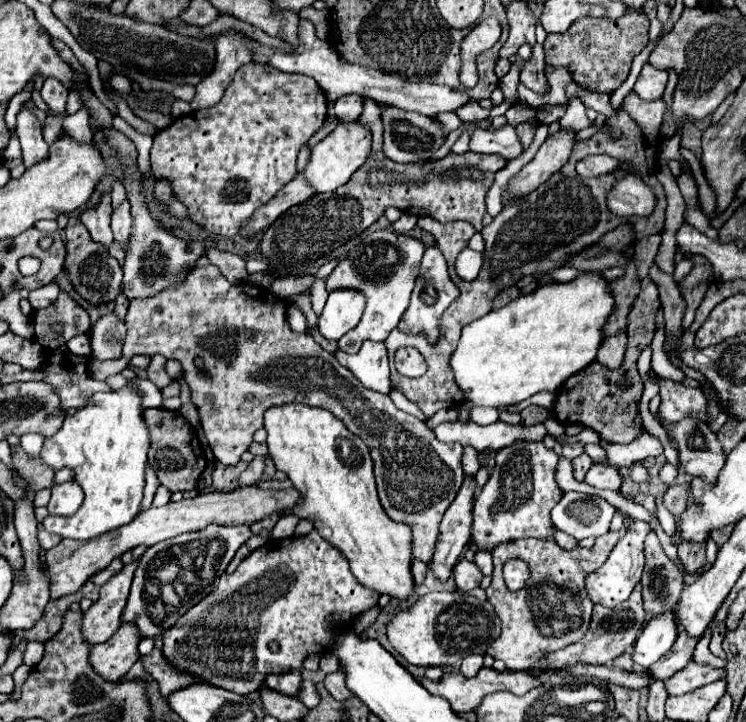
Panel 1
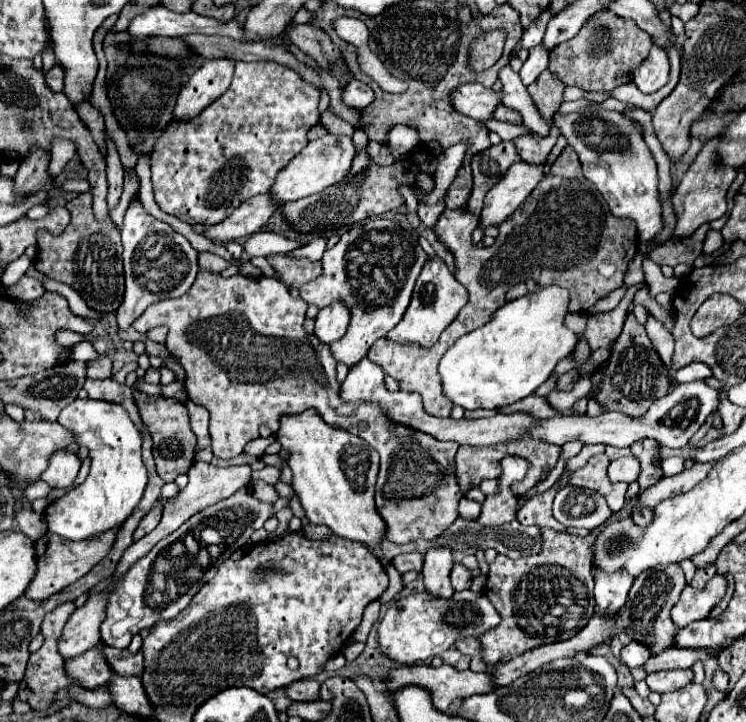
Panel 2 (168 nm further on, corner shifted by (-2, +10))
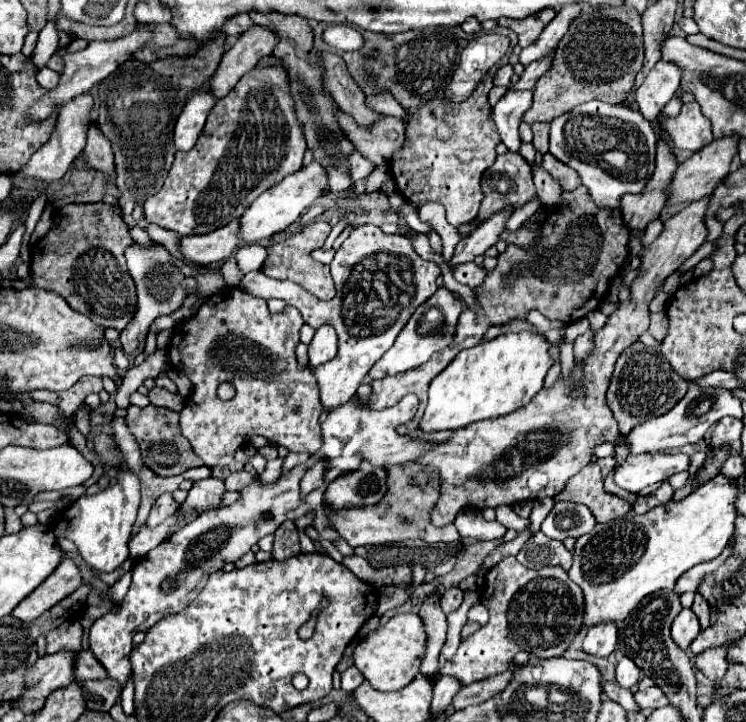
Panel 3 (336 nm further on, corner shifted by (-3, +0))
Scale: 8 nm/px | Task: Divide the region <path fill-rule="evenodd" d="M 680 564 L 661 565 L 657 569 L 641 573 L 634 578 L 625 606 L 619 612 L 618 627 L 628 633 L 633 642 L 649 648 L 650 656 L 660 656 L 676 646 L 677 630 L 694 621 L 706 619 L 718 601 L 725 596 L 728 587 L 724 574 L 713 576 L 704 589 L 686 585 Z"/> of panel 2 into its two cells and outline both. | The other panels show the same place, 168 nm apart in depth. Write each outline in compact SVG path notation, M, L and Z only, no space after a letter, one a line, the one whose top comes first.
M680 564L661 565L657 569L641 573L634 578L625 606L619 612L618 627L628 633L633 642L649 648L650 656L660 656L676 646L678 627L673 624L670 612L679 601L679 596L686 587L686 579Z
M715 574L701 590L686 585L679 596L679 601L670 612L673 624L680 630L694 621L706 619L718 601L725 596L727 587L724 574Z

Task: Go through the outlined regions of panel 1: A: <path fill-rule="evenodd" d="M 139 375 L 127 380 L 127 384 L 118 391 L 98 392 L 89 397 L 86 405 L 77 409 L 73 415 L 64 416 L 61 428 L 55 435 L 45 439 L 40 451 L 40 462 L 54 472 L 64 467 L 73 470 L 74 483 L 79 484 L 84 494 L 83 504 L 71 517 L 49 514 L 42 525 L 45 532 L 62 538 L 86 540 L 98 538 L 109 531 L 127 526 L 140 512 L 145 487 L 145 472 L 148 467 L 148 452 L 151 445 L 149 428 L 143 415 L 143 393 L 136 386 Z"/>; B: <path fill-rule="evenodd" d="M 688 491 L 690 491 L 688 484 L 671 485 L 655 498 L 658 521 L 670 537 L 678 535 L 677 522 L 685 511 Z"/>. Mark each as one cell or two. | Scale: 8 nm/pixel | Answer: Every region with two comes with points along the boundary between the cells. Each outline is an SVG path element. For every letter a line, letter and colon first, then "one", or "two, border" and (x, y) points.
A: one
B: two, border (665, 491), (662, 495), (662, 504), (676, 522)

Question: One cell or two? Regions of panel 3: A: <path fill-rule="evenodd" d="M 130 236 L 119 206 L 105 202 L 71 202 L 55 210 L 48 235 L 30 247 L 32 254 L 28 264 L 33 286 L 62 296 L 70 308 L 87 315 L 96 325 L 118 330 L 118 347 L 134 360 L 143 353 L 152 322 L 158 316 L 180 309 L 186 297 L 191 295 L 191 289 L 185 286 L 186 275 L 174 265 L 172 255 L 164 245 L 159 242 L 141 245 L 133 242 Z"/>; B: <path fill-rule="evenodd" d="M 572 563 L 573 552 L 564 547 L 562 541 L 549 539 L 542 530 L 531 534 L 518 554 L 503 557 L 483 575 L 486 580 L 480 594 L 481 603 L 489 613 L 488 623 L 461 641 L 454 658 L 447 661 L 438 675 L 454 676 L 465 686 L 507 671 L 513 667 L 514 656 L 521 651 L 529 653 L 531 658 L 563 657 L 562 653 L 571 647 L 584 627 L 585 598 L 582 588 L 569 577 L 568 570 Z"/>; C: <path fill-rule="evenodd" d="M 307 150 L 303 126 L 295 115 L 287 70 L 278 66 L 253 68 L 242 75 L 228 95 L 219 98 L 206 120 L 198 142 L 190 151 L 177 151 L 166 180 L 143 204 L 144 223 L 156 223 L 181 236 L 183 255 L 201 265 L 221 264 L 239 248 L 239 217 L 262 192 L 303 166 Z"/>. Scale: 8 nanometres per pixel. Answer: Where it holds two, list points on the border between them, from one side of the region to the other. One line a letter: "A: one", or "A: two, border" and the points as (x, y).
A: two, border (133, 242), (124, 250), (124, 258), (134, 283), (136, 306), (132, 318), (121, 332)
B: two, border (515, 556), (527, 567), (561, 565), (567, 570)
C: two, border (238, 218), (236, 217), (214, 230), (206, 231), (202, 234), (187, 234), (181, 237)

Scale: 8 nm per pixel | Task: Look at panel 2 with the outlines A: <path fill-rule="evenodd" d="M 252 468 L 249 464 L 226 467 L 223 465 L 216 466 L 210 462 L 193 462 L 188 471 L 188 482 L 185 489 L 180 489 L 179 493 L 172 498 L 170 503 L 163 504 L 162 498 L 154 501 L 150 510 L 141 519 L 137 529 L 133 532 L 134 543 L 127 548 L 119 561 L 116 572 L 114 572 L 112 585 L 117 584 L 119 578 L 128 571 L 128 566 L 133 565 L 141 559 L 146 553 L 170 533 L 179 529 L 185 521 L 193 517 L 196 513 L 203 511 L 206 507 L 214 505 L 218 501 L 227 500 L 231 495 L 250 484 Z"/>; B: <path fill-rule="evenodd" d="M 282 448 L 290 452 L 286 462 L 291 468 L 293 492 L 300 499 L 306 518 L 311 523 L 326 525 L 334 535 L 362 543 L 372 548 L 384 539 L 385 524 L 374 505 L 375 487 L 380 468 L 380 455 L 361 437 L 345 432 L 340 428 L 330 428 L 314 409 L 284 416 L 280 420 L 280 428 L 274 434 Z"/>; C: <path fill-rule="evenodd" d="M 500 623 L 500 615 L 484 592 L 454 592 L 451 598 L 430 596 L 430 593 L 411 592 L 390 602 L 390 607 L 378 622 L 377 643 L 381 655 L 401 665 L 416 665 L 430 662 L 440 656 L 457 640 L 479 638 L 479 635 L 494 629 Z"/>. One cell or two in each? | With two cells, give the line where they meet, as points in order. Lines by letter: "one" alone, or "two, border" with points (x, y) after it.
A: two, border (163, 504), (163, 509), (156, 525), (134, 541)
B: one
C: one

